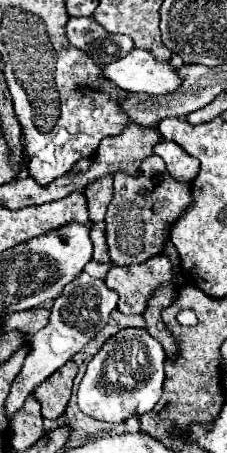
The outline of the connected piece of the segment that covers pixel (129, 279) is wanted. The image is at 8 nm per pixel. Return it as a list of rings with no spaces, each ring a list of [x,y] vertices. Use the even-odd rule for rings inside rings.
[[[164,255],[150,257],[144,265],[112,265],[106,275],[106,285],[118,291],[118,311],[126,315],[142,315],[148,295],[164,281],[176,283],[172,263]]]

